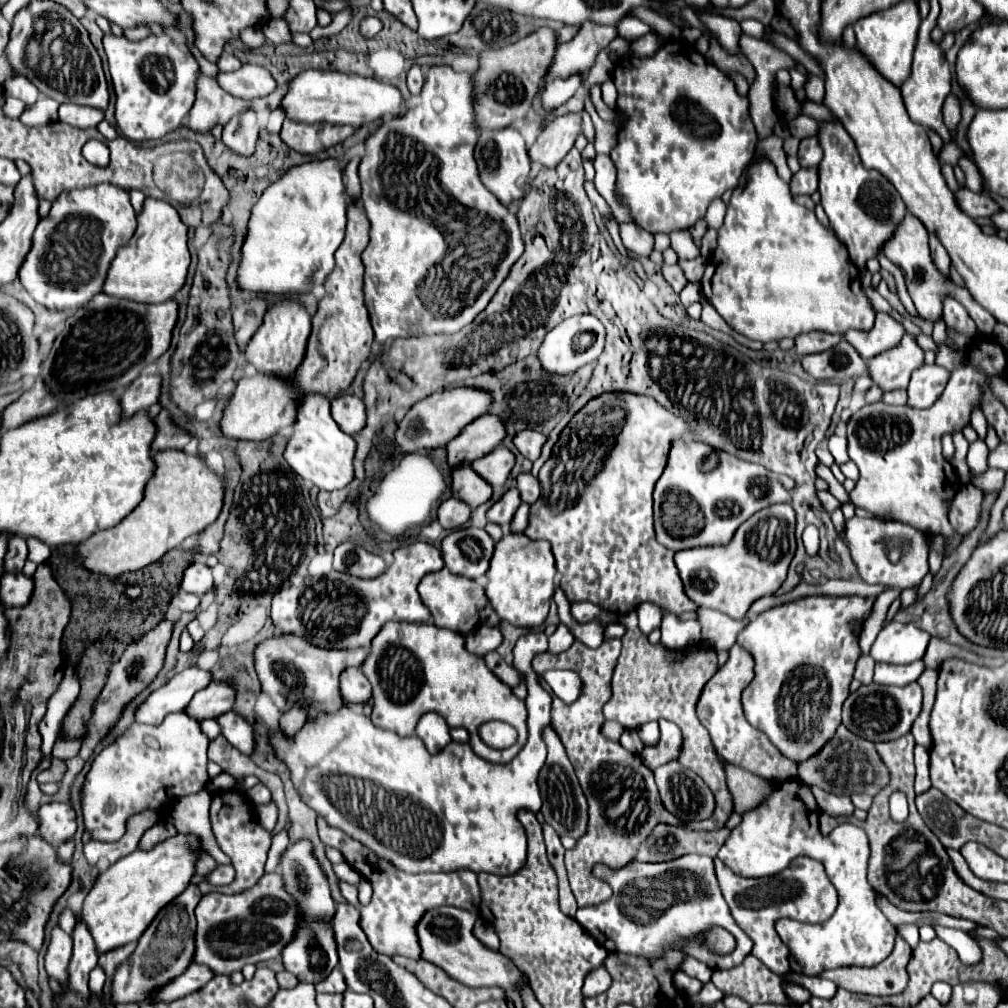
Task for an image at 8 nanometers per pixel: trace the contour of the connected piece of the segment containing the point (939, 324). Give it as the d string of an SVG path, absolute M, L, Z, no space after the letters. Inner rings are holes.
M940 319L939 321L933 323L932 339L938 346L945 344L952 348L954 351L959 351L959 348L950 342L950 339L946 334L946 324L943 319Z

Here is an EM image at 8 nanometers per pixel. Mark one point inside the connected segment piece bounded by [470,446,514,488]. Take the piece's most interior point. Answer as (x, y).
(495, 467)

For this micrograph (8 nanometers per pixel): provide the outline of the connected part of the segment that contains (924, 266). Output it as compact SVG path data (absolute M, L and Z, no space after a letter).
M906 214L906 218L898 224L898 230L894 232L894 238L890 238L890 242L886 242L886 246L882 246L882 254L904 272L908 292L910 292L920 316L924 316L928 320L938 320L942 316L942 298L946 294L950 294L970 312L970 318L976 322L976 326L984 334L992 334L992 328L996 326L996 318L992 318L992 314L988 314L978 302L974 302L974 298L970 296L970 292L966 288L954 286L952 280L940 276L938 270L934 268L932 258L930 258L930 248L928 248L928 230L924 228L924 224L916 216Z

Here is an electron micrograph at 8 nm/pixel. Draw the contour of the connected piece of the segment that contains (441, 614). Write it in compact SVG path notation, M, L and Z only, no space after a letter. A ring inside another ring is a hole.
M442 568L438 572L430 572L422 578L418 586L422 602L428 606L432 614L432 622L436 626L454 630L458 634L470 634L470 630L478 630L482 626L482 608L486 608L488 598L484 594L484 588L470 578L462 578L460 574L450 574L450 570Z

